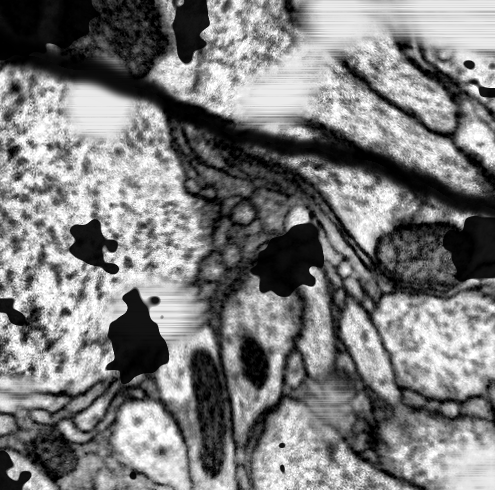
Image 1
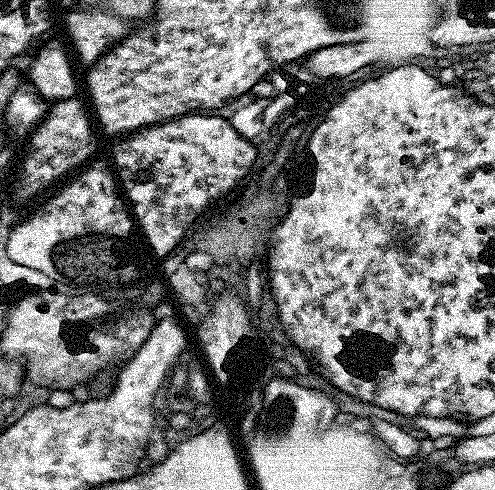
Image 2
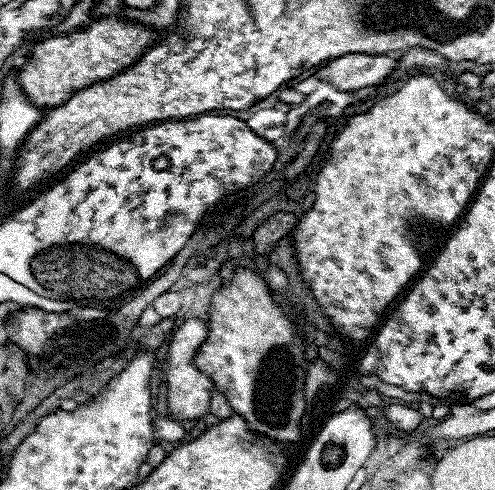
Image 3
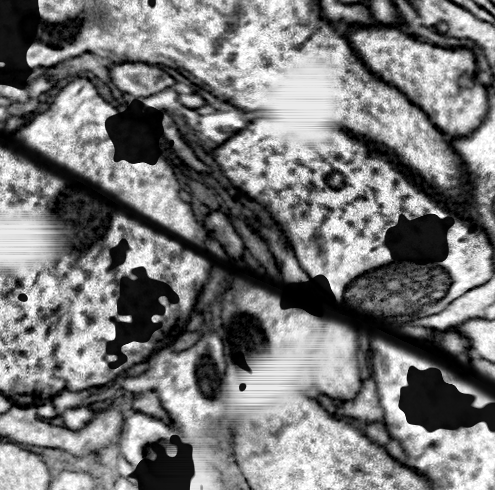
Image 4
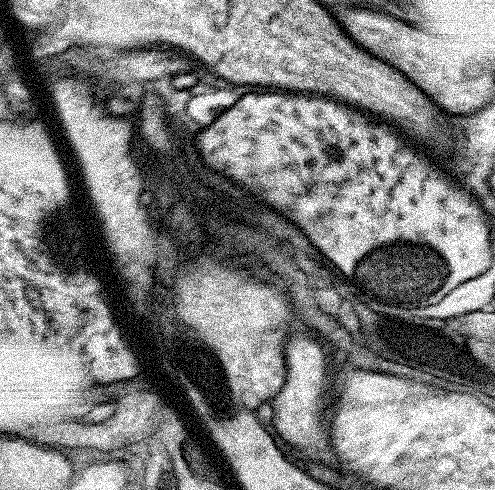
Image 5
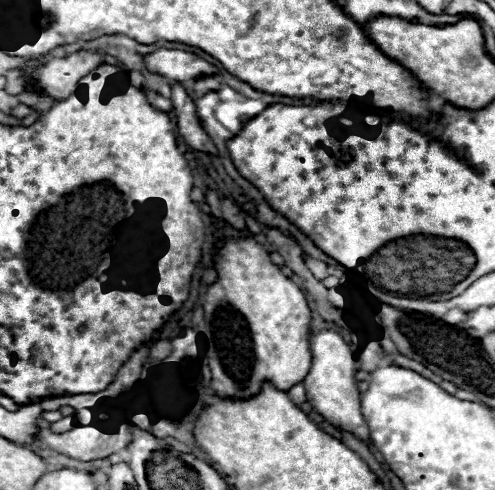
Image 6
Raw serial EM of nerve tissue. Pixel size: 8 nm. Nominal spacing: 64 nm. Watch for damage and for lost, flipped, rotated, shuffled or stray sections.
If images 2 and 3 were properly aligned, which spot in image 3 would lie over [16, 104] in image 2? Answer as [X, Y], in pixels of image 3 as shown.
[12, 107]

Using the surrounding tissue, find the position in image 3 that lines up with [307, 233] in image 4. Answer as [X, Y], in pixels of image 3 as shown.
[182, 210]

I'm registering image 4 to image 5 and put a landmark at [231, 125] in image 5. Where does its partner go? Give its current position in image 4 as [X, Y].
[245, 145]

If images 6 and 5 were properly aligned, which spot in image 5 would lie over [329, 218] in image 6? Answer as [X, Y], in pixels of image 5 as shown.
[327, 215]

